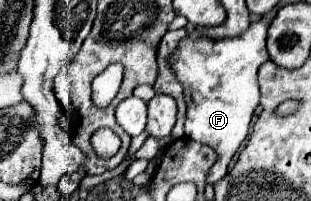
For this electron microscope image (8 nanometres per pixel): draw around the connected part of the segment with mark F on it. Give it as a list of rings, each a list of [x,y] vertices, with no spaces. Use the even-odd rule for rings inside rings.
[[[262,17],[262,19],[254,21],[248,27],[248,31],[244,31],[238,37],[230,37],[230,39],[206,37],[196,27],[192,33],[186,33],[182,37],[182,41],[178,43],[176,51],[166,57],[168,67],[172,69],[172,73],[176,75],[176,79],[184,87],[184,99],[186,99],[186,105],[188,105],[186,137],[190,137],[190,139],[194,139],[194,141],[198,141],[202,145],[212,147],[216,151],[216,155],[218,155],[218,163],[214,163],[214,167],[210,167],[210,171],[206,175],[206,183],[210,183],[210,185],[226,175],[230,159],[234,157],[240,143],[248,135],[250,119],[252,119],[252,113],[258,107],[258,99],[260,99],[256,73],[258,73],[258,67],[268,61],[268,51],[266,51],[266,31],[268,31],[268,27],[270,27],[270,21],[266,17]]]

